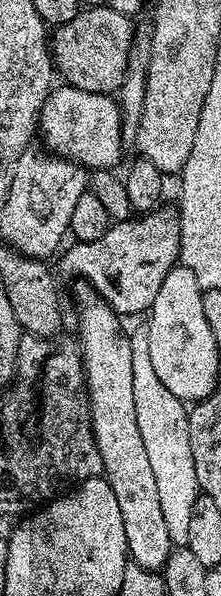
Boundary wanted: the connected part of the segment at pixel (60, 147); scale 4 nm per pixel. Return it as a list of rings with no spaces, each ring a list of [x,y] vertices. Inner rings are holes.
[[[57,86],[43,102],[39,117],[39,136],[45,139],[44,147],[54,156],[64,156],[86,169],[116,169],[121,160],[121,105],[112,95],[103,92],[88,92],[68,86]]]

